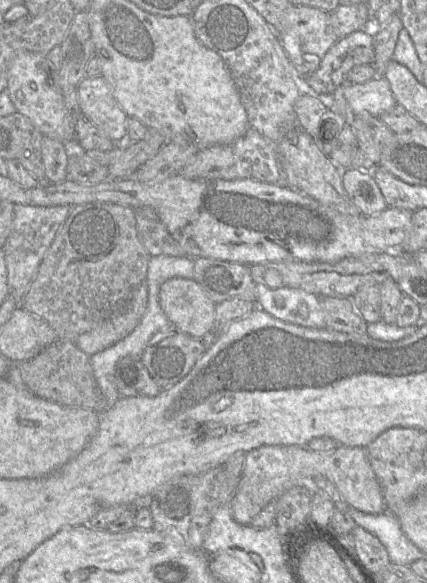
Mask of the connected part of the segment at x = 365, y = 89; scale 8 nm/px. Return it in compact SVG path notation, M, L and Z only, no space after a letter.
M377 76L365 83L345 82L341 86L349 107L349 115L369 114L379 117L397 104L390 84L384 76Z

